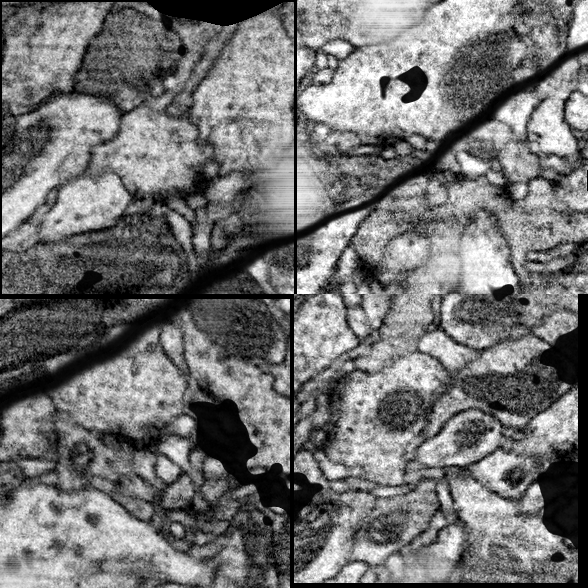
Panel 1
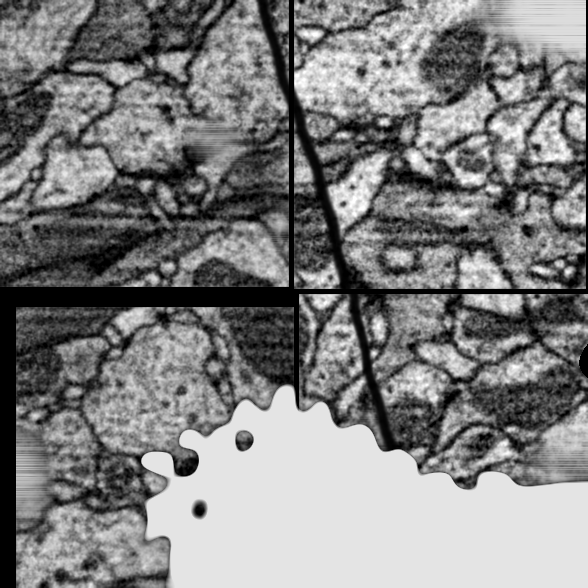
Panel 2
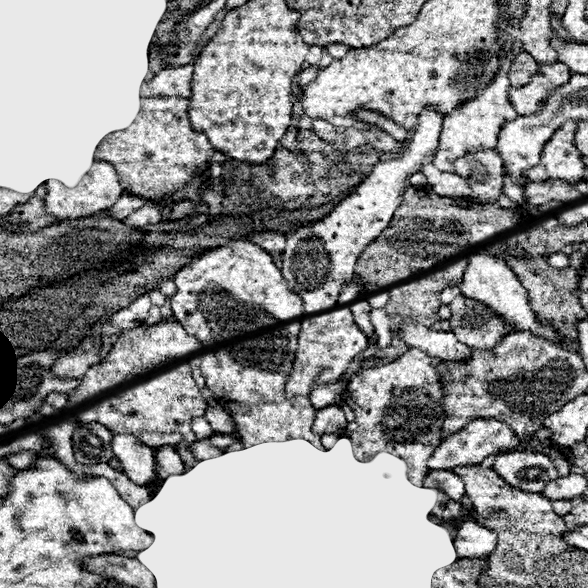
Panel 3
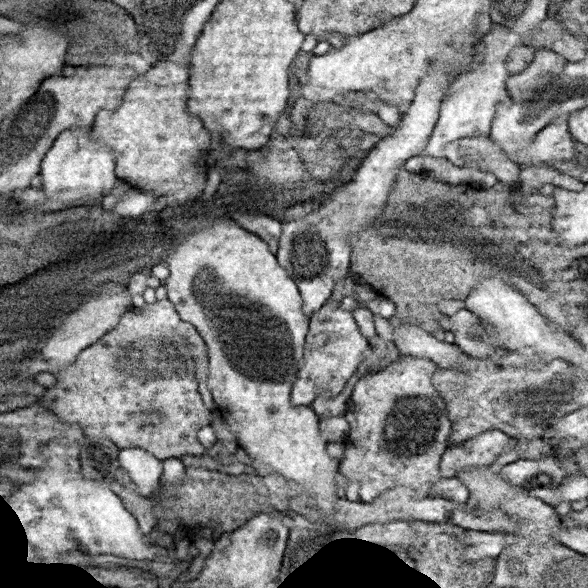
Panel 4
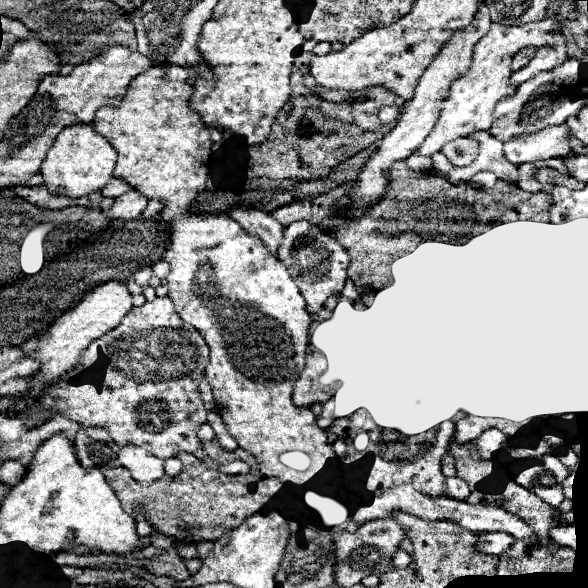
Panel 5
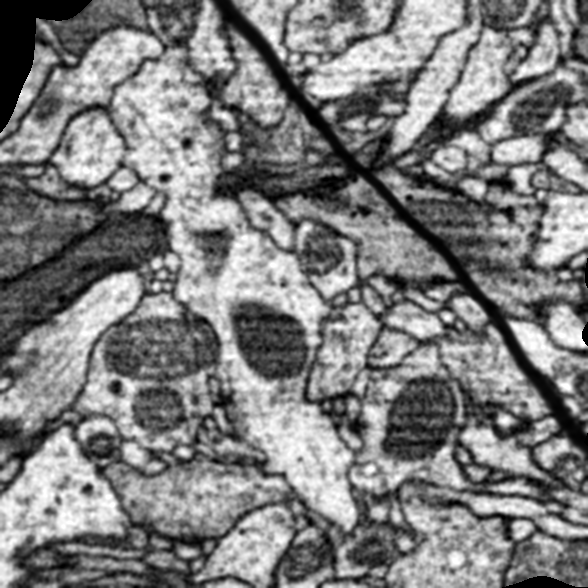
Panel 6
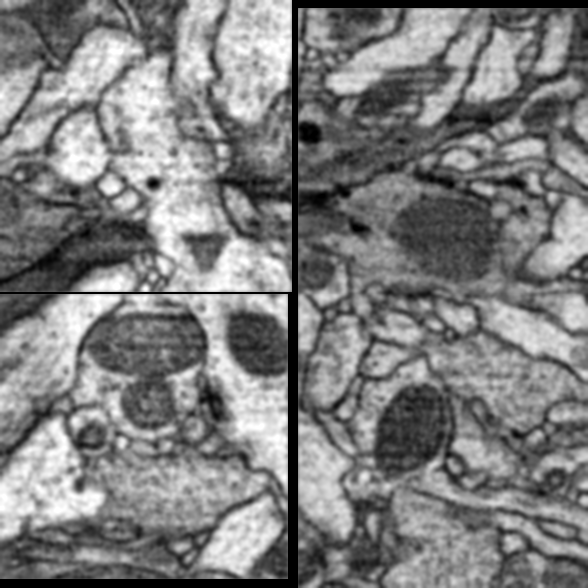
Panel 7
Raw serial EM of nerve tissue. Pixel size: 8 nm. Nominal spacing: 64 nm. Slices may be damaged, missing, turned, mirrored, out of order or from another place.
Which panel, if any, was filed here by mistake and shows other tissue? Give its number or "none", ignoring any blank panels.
none

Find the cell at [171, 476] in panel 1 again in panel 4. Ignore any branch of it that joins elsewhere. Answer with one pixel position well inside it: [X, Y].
[174, 468]

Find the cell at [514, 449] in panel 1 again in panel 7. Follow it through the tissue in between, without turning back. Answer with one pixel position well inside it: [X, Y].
[570, 413]

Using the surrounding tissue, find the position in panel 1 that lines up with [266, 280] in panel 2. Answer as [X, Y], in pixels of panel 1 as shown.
[250, 275]

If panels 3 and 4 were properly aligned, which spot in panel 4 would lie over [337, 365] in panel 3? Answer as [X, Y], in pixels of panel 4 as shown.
[341, 373]

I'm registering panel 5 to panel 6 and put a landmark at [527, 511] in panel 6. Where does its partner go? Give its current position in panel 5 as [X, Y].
[510, 525]

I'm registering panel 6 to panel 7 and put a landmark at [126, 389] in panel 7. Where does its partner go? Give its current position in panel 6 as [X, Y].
[137, 394]

